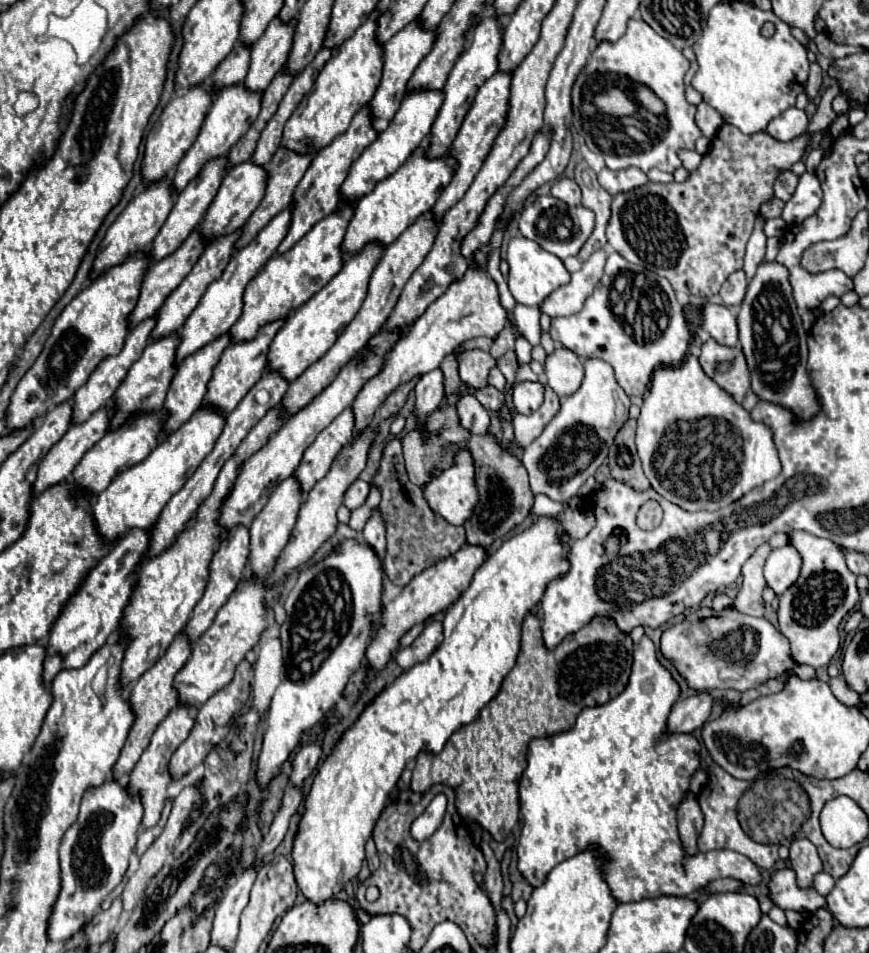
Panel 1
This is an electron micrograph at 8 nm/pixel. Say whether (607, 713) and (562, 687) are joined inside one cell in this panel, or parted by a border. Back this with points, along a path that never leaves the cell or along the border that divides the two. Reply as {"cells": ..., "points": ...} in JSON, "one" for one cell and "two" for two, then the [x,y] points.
{"cells":"two","points":[[540,738],[570,730],[576,723],[578,716],[586,708],[601,706],[616,698],[628,685],[631,678],[632,665]]}

